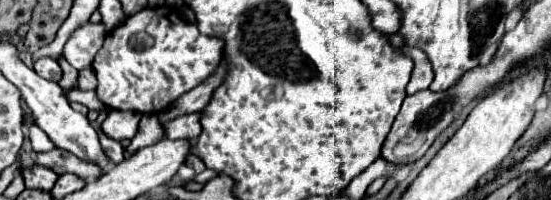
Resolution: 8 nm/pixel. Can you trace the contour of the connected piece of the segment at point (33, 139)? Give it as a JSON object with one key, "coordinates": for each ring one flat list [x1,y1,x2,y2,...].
{"coordinates":[[32,125,29,129,29,139,35,152,46,152,55,146,52,141,42,132,36,125]]}

